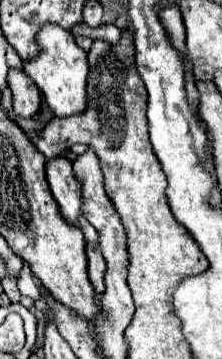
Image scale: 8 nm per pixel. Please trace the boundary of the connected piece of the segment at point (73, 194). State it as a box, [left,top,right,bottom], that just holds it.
[45,154,81,224]

